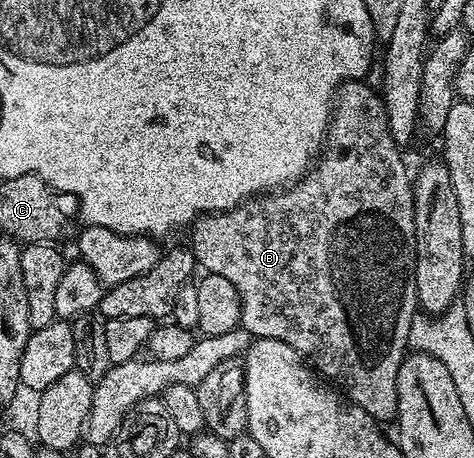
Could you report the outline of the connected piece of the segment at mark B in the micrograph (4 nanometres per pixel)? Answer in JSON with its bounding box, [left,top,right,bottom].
[190,80,418,424]

